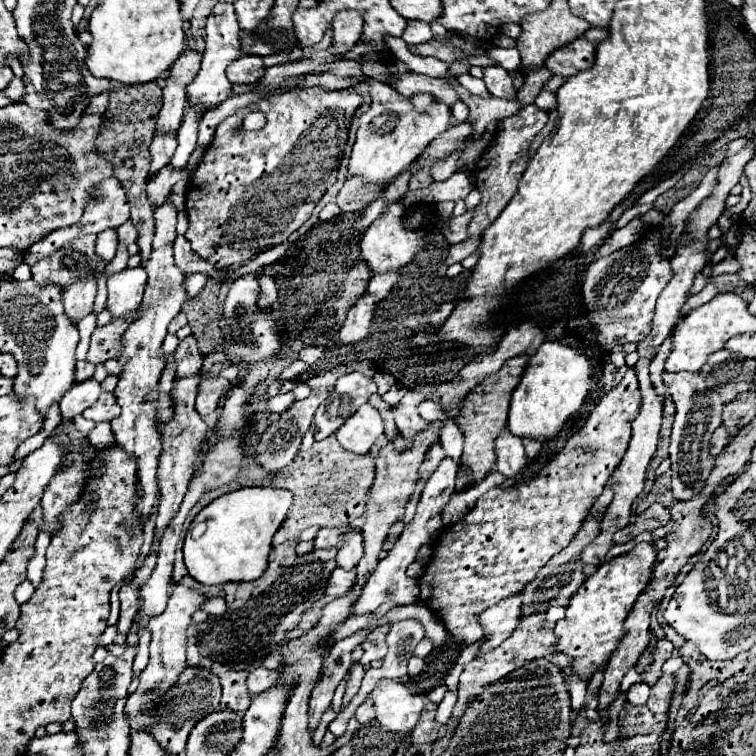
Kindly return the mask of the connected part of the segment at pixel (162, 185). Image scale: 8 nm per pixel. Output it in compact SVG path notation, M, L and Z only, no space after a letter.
M166 165L164 169L160 169L150 181L146 183L147 196L150 203L160 205L160 201L166 201L166 197L170 195L170 189L174 187L176 181L180 179L188 179L188 169L174 169L172 165Z

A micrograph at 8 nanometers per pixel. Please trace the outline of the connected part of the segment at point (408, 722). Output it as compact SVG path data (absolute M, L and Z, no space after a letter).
M392 679L380 681L368 697L374 699L376 719L380 725L400 735L406 735L416 727L426 705L424 699L412 693L408 685L396 683Z

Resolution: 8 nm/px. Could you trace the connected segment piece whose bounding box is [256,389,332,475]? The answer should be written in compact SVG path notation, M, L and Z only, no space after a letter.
M316 389L316 391L312 391L306 399L294 401L294 403L292 403L284 413L280 413L280 417L278 417L274 423L270 423L270 427L262 433L262 437L260 437L260 441L258 441L258 447L256 447L256 463L258 463L268 475L276 475L280 469L288 467L288 465L294 461L294 457L296 457L296 453L298 453L298 447L300 447L300 443L302 443L302 437L304 437L304 433L306 433L308 427L310 427L310 421L312 421L312 415L314 415L316 407L318 407L330 393L332 393L332 389Z

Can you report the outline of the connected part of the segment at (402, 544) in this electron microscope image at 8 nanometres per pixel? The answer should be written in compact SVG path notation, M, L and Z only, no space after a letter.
M444 457L440 467L436 469L436 473L428 479L426 483L426 489L420 497L420 503L418 503L418 509L416 509L416 515L414 519L404 527L402 535L398 537L396 545L392 547L392 551L386 555L386 559L382 559L378 565L376 565L376 573L372 571L370 573L370 579L368 583L364 585L360 597L356 599L356 603L352 605L352 611L350 615L366 615L366 613L374 613L384 601L396 601L398 605L410 605L410 603L416 603L418 601L418 595L420 595L420 587L418 587L418 581L416 579L410 579L406 577L406 569L410 563L414 563L416 559L416 553L422 545L426 543L432 543L432 539L438 535L438 531L442 529L442 509L446 507L446 503L450 501L450 495L454 491L454 481L456 481L456 473L458 473L458 467L452 459Z

